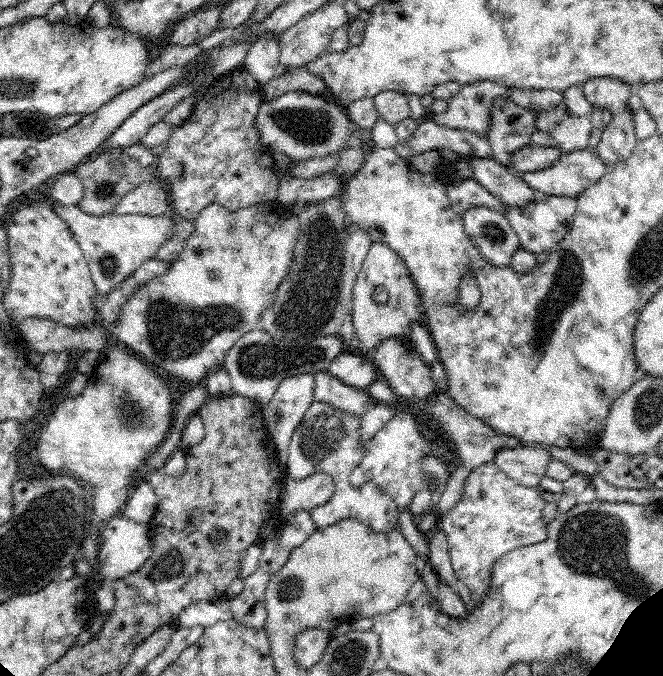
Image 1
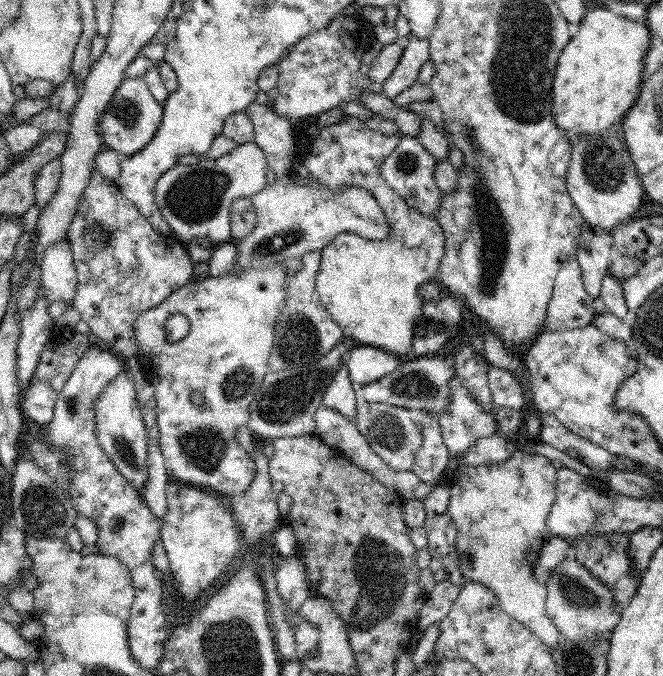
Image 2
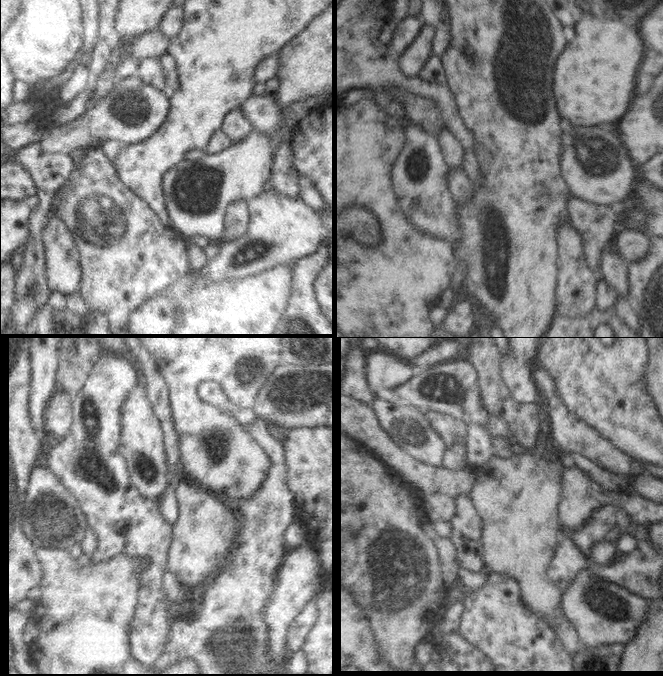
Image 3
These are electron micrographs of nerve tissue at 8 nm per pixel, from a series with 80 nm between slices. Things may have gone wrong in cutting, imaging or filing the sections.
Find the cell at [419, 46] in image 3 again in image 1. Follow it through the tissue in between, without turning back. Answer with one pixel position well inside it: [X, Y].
[574, 173]

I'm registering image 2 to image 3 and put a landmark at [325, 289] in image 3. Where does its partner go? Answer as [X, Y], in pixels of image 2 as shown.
[330, 281]

